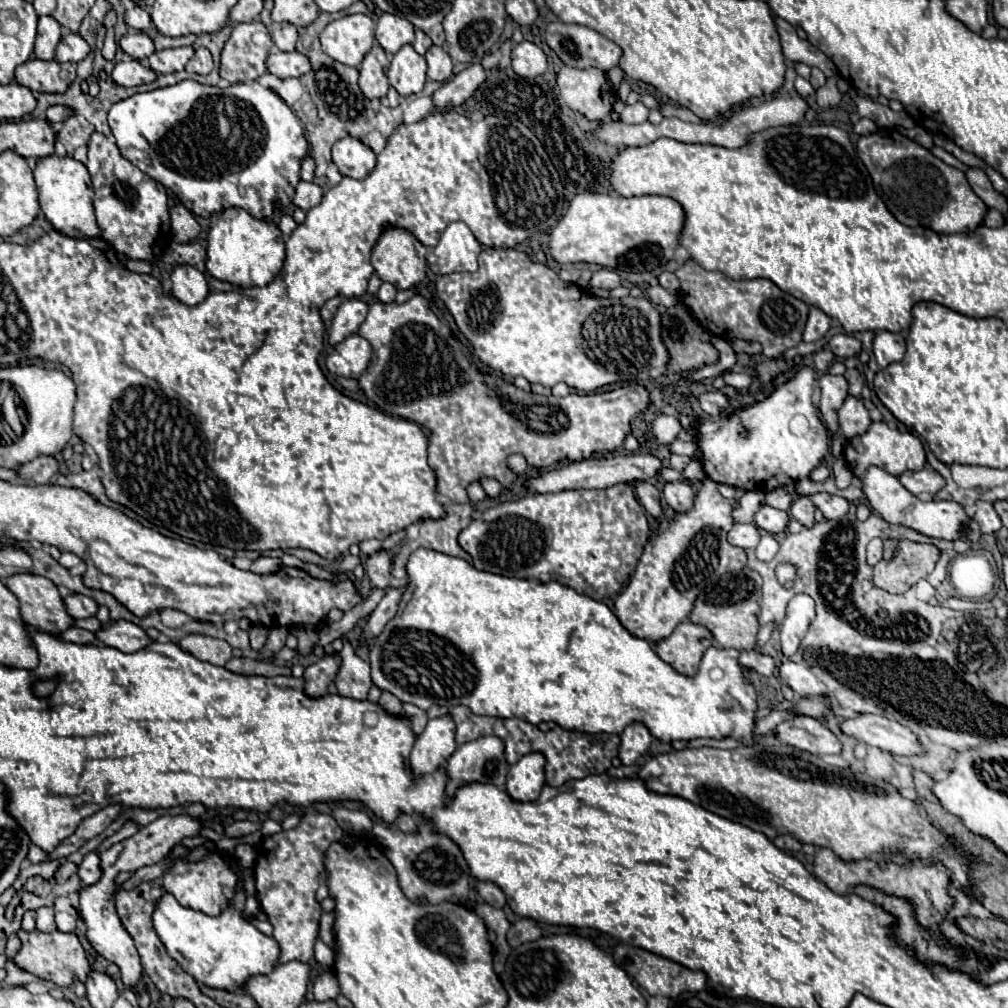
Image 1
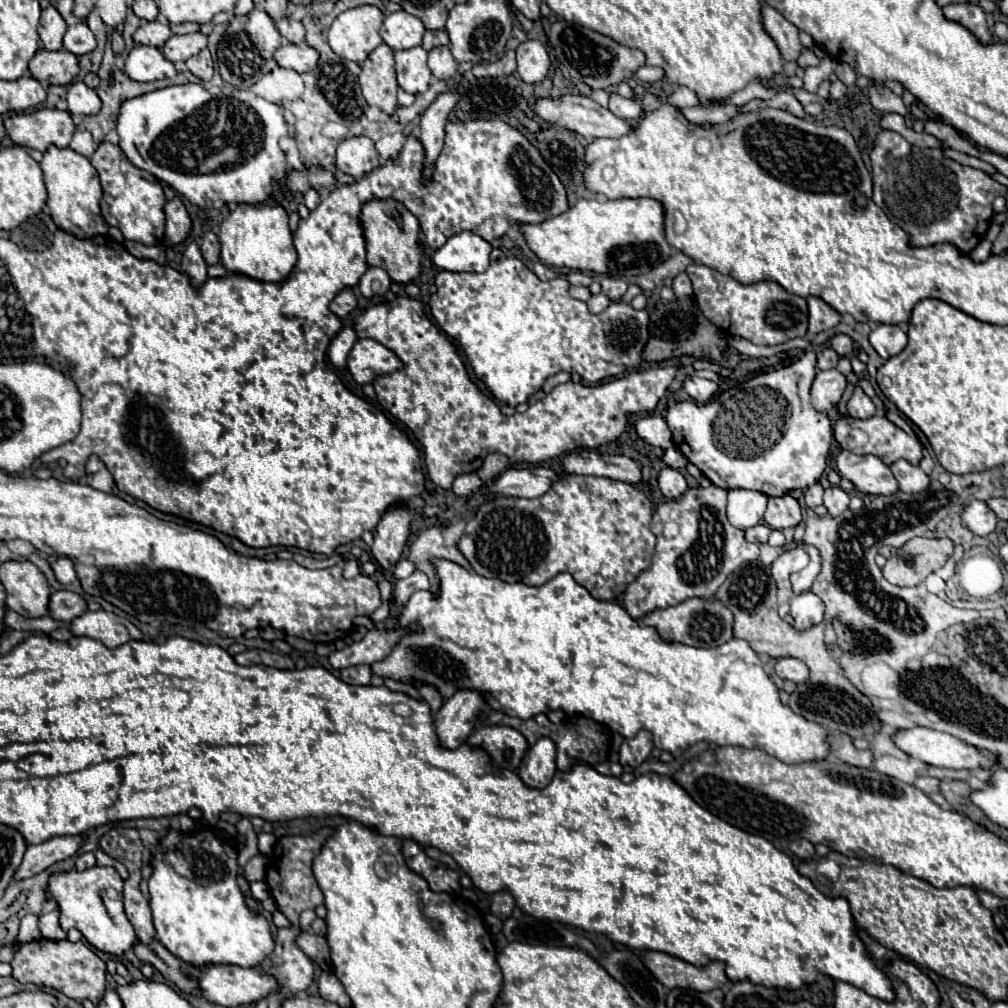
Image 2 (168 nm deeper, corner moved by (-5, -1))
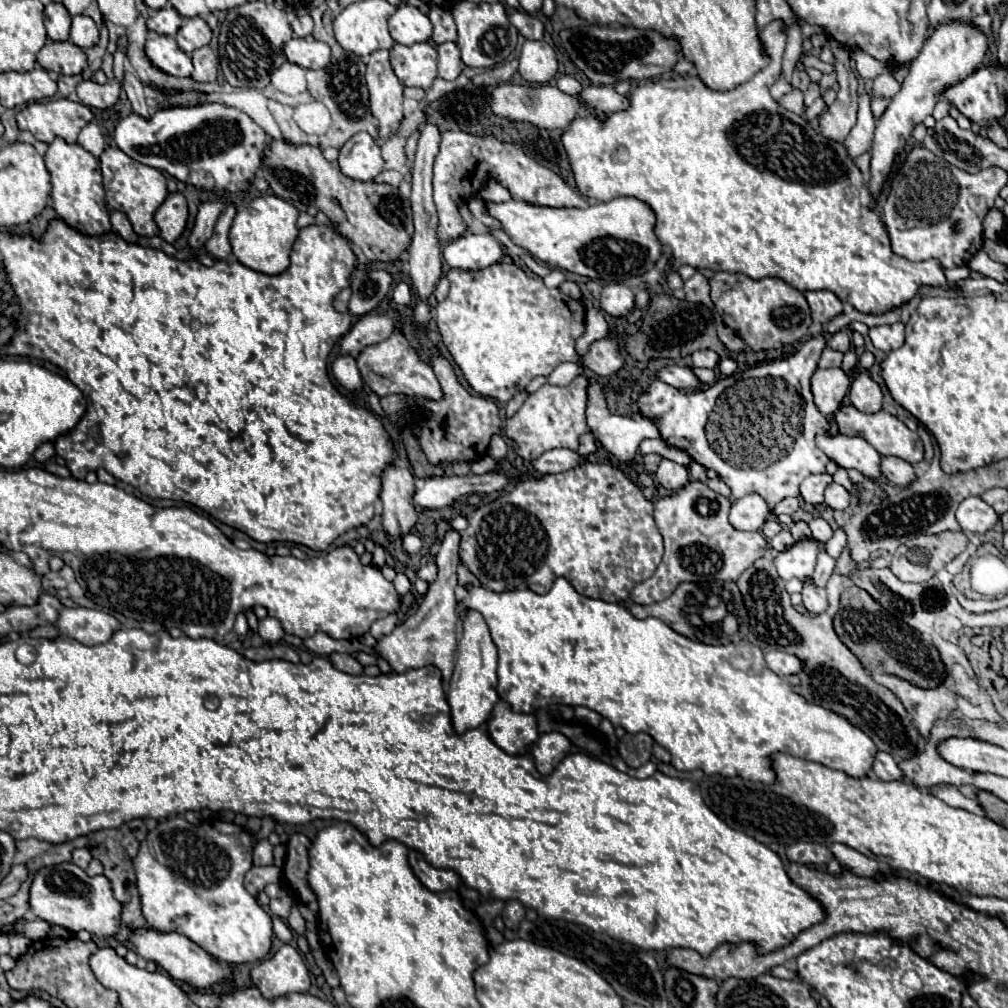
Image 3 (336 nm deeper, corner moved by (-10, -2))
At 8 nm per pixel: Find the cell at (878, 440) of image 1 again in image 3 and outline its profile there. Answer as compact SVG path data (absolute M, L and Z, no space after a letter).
M849 404L849 406L841 406L835 412L835 420L837 420L841 434L865 438L879 454L891 454L891 456L903 458L909 464L917 464L917 462L923 460L923 444L919 440L919 434L911 432L897 416L893 416L885 410L879 410L875 414L865 414L865 412L861 412L861 410L857 410L855 406Z

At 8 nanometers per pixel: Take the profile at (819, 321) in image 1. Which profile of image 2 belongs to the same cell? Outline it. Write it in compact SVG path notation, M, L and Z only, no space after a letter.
M808 297L808 311L810 311L808 337L818 335L820 331L828 331L840 323L840 313L836 313L828 303L824 303L818 297Z

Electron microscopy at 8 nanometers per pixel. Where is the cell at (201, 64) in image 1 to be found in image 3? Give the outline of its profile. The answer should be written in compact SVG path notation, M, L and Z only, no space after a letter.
M203 46L203 48L195 50L191 54L191 58L193 58L193 66L195 66L191 78L195 78L197 82L215 82L217 66L219 66L215 52L209 46Z

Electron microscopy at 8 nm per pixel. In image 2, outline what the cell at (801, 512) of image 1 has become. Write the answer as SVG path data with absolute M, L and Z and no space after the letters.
M818 483L812 485L812 487L808 487L808 489L804 491L804 501L806 501L806 505L808 505L810 509L822 505L822 493L824 493L824 489L822 489L822 485L818 485Z

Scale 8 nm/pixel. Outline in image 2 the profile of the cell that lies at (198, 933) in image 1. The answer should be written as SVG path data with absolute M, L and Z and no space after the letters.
M170 829L166 837L160 841L152 865L154 873L148 881L148 889L156 937L180 961L186 961L188 965L258 967L274 951L270 923L264 915L252 915L244 905L244 897L236 881L238 863L234 843L216 837L214 829L204 829L186 837Z

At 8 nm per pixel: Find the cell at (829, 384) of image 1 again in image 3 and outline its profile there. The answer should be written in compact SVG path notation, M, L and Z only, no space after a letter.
M817 368L811 376L811 392L815 396L815 406L823 416L831 416L841 406L841 400L849 392L851 380L841 368L821 370Z

